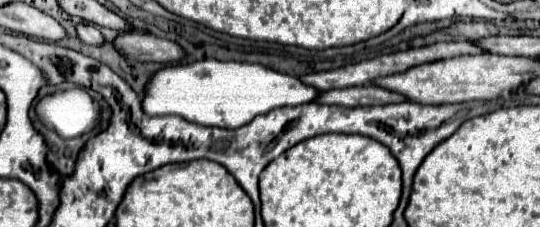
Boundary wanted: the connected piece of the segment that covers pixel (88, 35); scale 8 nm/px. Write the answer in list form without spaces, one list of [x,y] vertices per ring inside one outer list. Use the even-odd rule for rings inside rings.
[[[77,24],[77,36],[85,42],[85,44],[101,44],[103,36],[99,34],[99,30],[91,24]]]

